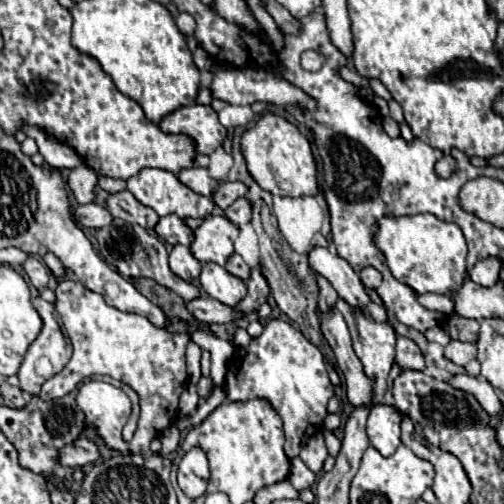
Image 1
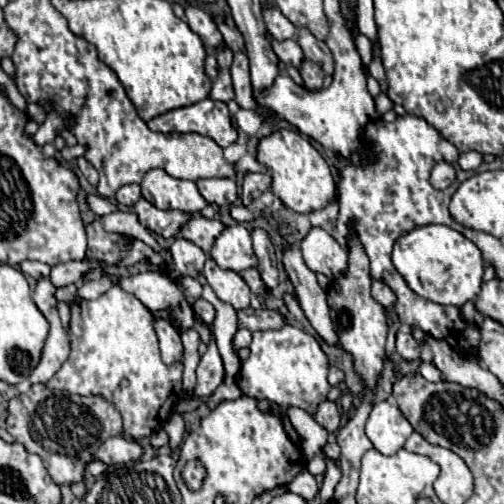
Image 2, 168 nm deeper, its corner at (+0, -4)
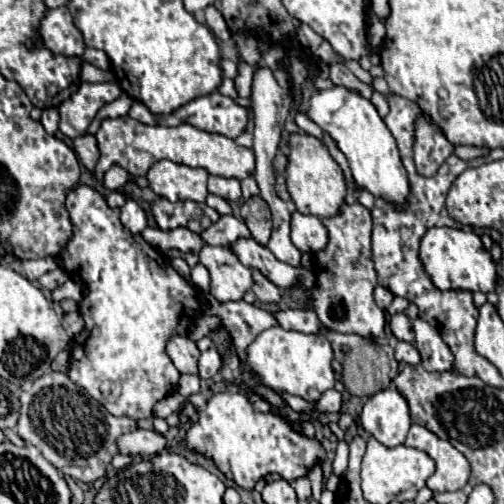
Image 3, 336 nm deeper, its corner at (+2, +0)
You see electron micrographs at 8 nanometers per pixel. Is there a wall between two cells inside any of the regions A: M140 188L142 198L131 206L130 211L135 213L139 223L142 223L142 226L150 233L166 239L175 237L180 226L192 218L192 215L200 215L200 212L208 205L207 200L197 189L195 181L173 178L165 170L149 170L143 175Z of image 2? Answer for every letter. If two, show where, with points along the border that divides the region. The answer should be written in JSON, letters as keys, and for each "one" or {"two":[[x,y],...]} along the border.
{"A":{"two":[[142,198],[160,209],[176,209],[191,215]]}}

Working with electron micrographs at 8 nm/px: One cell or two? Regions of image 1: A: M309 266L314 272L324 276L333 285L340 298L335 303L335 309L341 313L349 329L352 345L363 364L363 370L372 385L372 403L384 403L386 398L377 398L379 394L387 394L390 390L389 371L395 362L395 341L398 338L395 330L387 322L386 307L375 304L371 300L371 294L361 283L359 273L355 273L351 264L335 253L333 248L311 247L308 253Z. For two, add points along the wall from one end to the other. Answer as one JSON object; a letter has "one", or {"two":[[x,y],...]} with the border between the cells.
{"A":{"two":[[340,297],[354,307],[360,307],[377,321],[386,321]]}}

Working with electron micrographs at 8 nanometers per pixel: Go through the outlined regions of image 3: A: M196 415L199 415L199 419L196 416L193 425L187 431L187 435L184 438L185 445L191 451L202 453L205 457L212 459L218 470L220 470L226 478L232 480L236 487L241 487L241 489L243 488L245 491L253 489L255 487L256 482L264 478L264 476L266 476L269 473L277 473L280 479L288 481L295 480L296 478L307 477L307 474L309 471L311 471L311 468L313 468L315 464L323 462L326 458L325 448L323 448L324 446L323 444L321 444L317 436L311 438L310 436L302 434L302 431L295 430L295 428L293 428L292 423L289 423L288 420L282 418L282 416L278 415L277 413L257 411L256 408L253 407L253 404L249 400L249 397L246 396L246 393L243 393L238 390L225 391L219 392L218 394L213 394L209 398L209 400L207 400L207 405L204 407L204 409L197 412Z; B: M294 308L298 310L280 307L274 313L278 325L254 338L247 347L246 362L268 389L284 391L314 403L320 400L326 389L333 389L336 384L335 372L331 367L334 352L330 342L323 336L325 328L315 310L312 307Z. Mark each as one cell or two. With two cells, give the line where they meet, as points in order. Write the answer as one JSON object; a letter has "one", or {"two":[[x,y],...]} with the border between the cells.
{"A":"one","B":{"two":[[278,325],[286,329],[295,329],[305,333],[321,333]]}}

